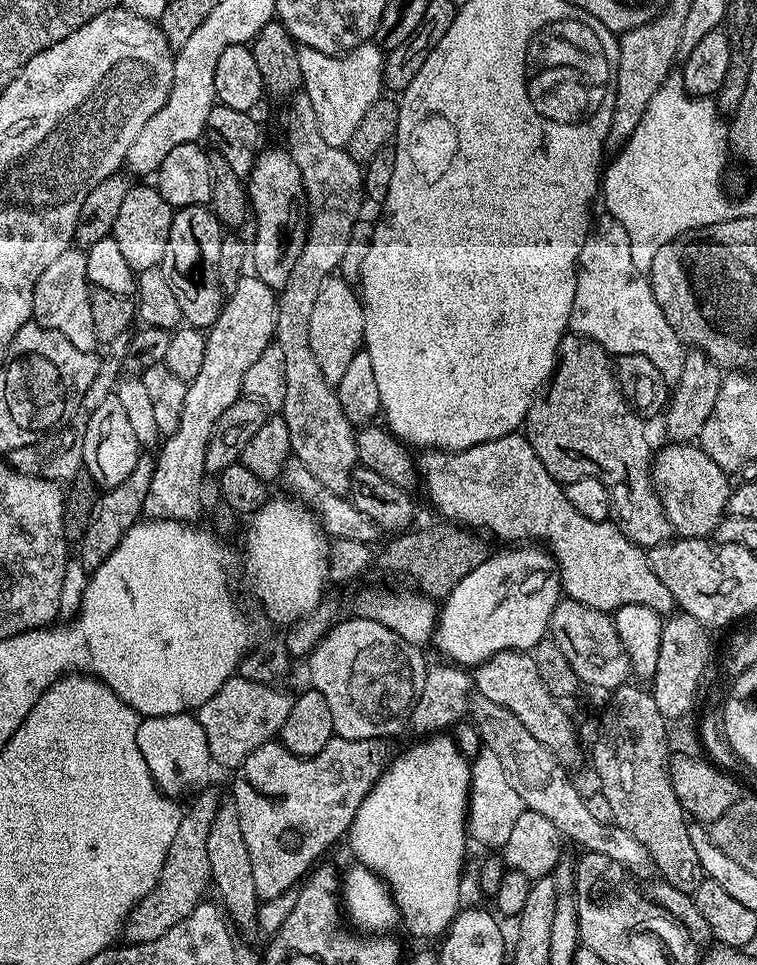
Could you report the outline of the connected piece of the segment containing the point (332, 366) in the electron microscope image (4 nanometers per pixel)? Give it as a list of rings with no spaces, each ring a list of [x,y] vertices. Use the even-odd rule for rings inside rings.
[[[339,274],[325,275],[322,286],[318,290],[318,298],[314,301],[314,311],[310,313],[310,350],[314,350],[314,358],[318,362],[318,370],[333,385],[342,378],[349,368],[354,354],[362,351],[364,346],[364,305],[360,303],[357,289]]]

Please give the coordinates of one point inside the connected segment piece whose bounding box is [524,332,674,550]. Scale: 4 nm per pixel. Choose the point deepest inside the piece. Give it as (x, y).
(581, 426)

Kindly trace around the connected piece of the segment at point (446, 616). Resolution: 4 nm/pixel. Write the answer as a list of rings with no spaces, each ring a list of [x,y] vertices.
[[[512,546],[509,552],[489,554],[486,562],[458,586],[443,601],[438,612],[435,643],[444,644],[444,652],[449,661],[464,662],[460,660],[472,660],[479,662],[489,660],[494,654],[509,650],[531,650],[536,647],[538,641],[545,639],[548,632],[548,622],[552,619],[552,612],[562,599],[560,587],[560,570],[556,566],[556,560],[552,553],[540,546]]]

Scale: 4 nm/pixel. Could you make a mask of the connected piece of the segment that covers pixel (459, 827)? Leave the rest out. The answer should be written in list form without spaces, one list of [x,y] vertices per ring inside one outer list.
[[[434,734],[421,739],[424,741],[414,745],[397,759],[395,757],[385,767],[380,779],[377,780],[370,794],[362,802],[362,806],[358,806],[358,814],[354,814],[354,822],[350,825],[346,833],[346,844],[352,847],[352,852],[356,855],[355,863],[369,868],[369,870],[375,872],[388,885],[388,891],[391,892],[396,902],[396,907],[400,910],[403,927],[408,927],[408,932],[412,936],[421,936],[424,940],[434,939],[433,941],[443,937],[444,933],[448,931],[448,927],[452,925],[452,919],[456,916],[457,912],[461,911],[460,883],[464,880],[464,855],[468,852],[468,844],[470,845],[468,812],[472,786],[471,763],[468,758],[466,760],[455,742],[447,736],[446,734]]]

